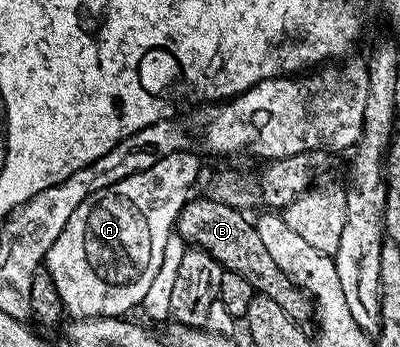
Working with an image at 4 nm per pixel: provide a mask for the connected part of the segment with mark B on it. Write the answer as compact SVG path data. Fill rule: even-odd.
M203 197L204 199L189 198L183 209L178 213L174 231L185 244L198 250L204 250L221 264L225 271L236 271L246 281L250 281L253 292L270 297L270 301L278 301L282 305L286 317L301 325L313 322L314 308L303 291L290 281L278 265L274 265L274 257L262 245L262 237L258 237L255 222L247 219L245 212L238 207L226 205L221 199Z

